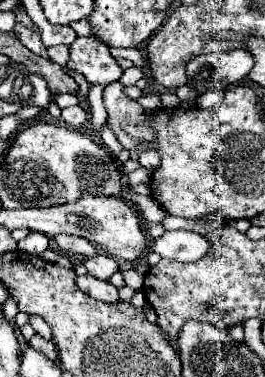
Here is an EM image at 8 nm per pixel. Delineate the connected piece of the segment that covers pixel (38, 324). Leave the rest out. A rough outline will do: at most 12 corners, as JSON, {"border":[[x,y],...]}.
{"border":[[30,316],[38,336],[52,340],[50,326],[40,316]]}

